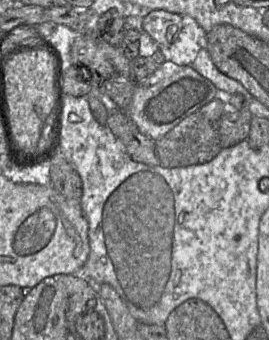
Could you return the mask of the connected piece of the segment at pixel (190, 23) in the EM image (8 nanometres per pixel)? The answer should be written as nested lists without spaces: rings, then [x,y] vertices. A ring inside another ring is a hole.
[[[181,16],[183,27],[178,38],[169,47],[160,49],[166,61],[191,66],[198,52],[206,48],[207,32],[192,17]]]

